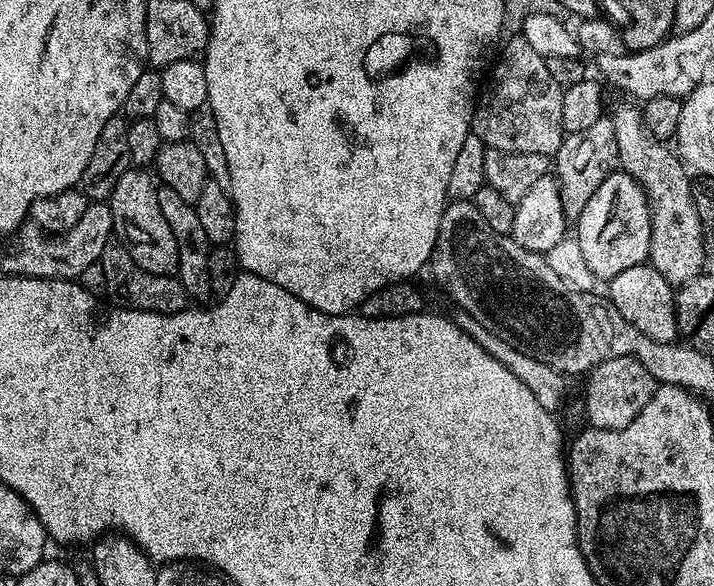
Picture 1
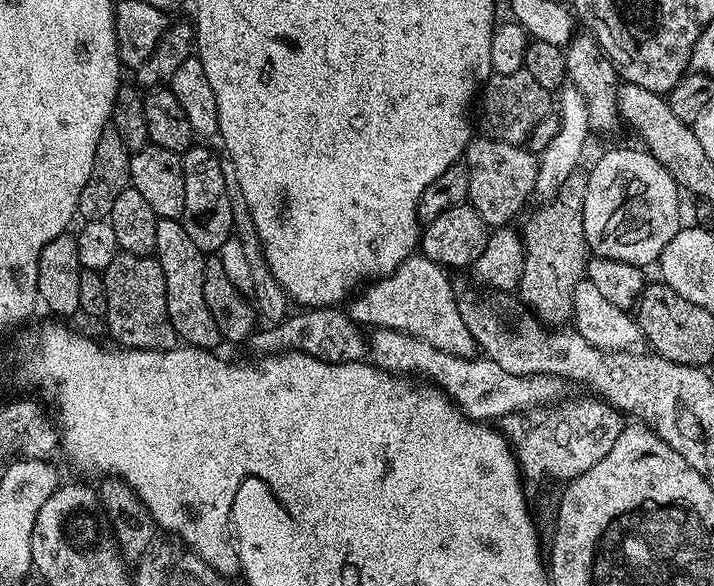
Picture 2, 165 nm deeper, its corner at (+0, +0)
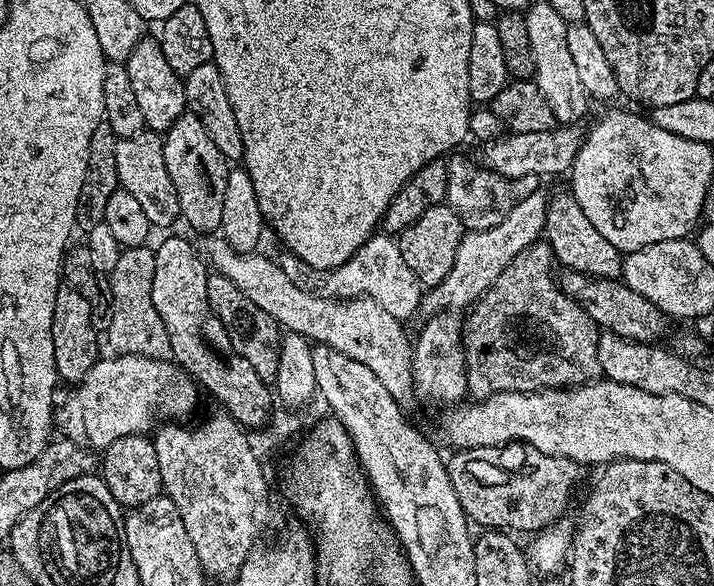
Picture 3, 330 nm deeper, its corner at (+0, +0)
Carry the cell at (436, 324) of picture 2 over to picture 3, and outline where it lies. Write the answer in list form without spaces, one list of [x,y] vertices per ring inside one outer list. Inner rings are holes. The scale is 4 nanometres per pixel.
[[[373,234],[355,254],[344,264],[336,268],[323,269],[312,268],[302,258],[298,258],[293,252],[285,251],[284,257],[279,257],[280,269],[302,290],[314,294],[318,298],[330,298],[331,300],[355,300],[367,298],[378,302],[382,310],[394,314],[394,318],[401,322],[421,311],[422,285],[420,279],[414,274],[412,265],[406,258],[402,258],[402,250],[399,243],[391,235]]]

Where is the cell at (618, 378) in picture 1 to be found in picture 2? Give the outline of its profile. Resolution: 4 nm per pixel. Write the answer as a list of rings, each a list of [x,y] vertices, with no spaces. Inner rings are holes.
[[[564,398],[551,406],[537,406],[526,412],[511,412],[509,416],[503,417],[502,431],[516,453],[525,481],[567,482],[578,478],[590,470],[590,466],[606,458],[610,446],[614,446],[618,434],[626,427],[626,420],[607,400],[592,399],[596,400]]]

